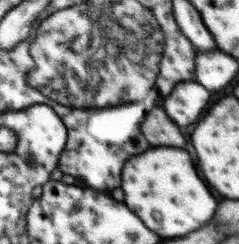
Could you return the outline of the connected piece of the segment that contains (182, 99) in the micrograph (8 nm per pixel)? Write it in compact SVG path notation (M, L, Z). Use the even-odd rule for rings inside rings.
M195 80L180 82L166 98L164 110L174 124L188 126L200 120L200 116L210 104L210 98L212 94L206 88L202 88L202 84L196 84Z

